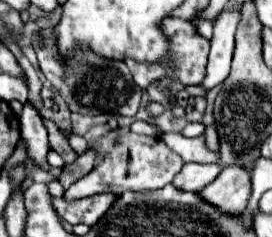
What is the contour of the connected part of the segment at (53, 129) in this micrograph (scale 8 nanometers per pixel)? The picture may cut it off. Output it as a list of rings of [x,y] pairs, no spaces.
[[[44,121],[46,129],[48,129],[48,137],[50,137],[50,147],[64,159],[66,165],[74,163],[76,161],[76,151],[70,147],[68,139],[64,139],[64,135],[58,131],[58,127],[52,123],[52,121]]]

